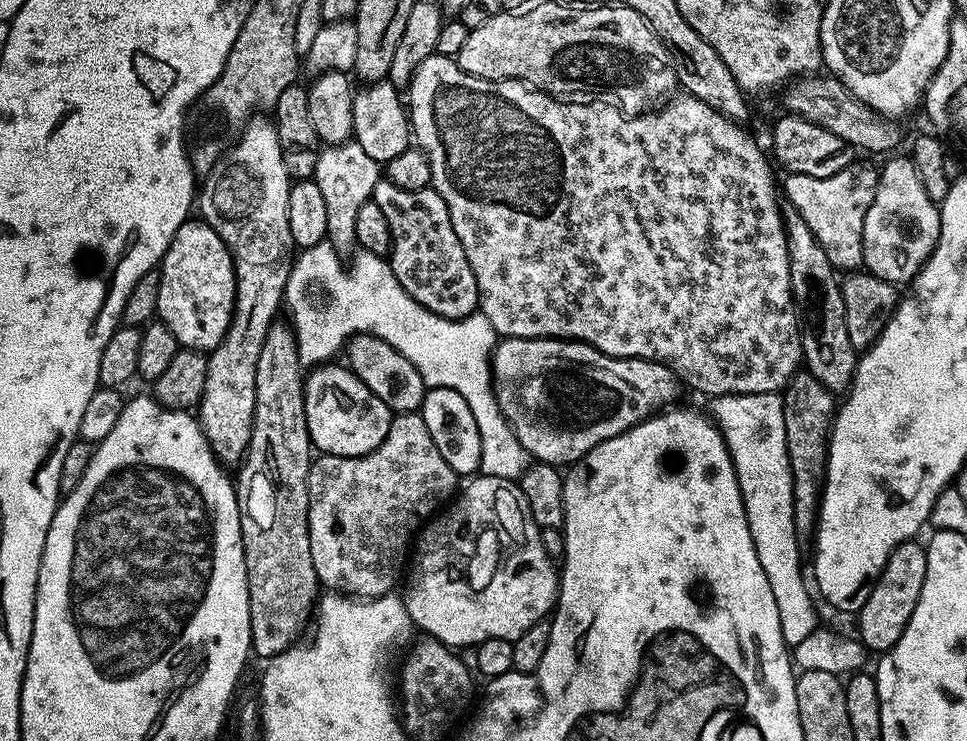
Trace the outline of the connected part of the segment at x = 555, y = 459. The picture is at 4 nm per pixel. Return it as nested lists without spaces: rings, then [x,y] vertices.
[[[501,339],[492,349],[492,390],[510,430],[533,461],[572,466],[603,440],[677,403],[682,381],[657,360],[607,356],[580,340]]]

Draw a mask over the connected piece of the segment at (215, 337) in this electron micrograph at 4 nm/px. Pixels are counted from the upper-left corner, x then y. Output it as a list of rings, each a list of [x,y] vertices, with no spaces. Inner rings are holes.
[[[189,218],[184,221],[184,225],[176,231],[172,244],[164,253],[164,259],[159,265],[158,271],[160,273],[160,285],[158,286],[158,306],[156,307],[156,316],[159,323],[164,324],[169,330],[170,334],[174,334],[177,345],[180,348],[192,348],[195,352],[203,352],[205,354],[211,353],[213,348],[218,347],[222,342],[222,338],[226,334],[226,330],[232,321],[232,311],[236,305],[236,271],[232,265],[232,255],[228,247],[222,242],[222,238],[218,238],[218,234],[211,228],[210,225],[204,223],[200,218]]]

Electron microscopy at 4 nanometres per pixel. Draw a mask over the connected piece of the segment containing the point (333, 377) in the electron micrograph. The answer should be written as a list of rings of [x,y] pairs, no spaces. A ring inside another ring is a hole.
[[[329,362],[313,367],[307,373],[304,382],[306,426],[312,439],[312,447],[317,453],[326,456],[345,456],[346,458],[365,456],[378,446],[382,446],[382,442],[388,437],[394,414],[388,409],[386,402],[382,402],[382,398],[378,398],[378,394],[374,394],[370,386],[366,386],[366,382],[362,382],[362,378],[354,375],[351,368],[343,363],[340,363],[341,365],[336,363],[340,362]]]

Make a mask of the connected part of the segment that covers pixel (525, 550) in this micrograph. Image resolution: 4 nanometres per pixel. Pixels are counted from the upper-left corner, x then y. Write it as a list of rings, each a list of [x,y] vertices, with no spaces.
[[[476,474],[465,484],[468,485],[464,493],[462,488],[443,511],[433,515],[419,529],[406,572],[405,588],[402,588],[404,605],[413,625],[419,631],[421,628],[425,637],[441,640],[453,650],[478,645],[490,638],[515,641],[555,609],[556,593],[560,590],[557,565],[552,565],[548,557],[549,549],[540,537],[541,528],[530,514],[519,483]]]

